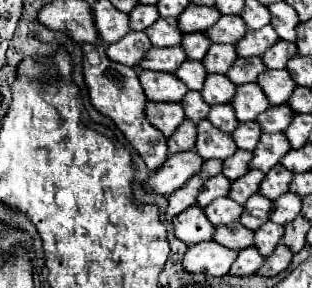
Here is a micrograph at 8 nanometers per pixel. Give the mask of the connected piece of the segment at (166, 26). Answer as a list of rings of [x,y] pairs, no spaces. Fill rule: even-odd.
[[[161,18],[145,30],[153,46],[181,46],[183,32],[179,30],[177,18]]]

